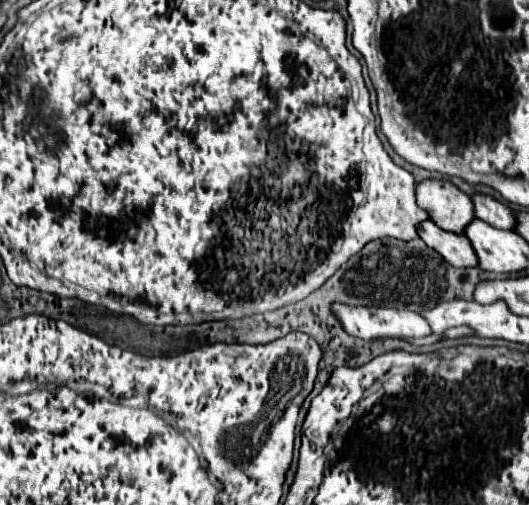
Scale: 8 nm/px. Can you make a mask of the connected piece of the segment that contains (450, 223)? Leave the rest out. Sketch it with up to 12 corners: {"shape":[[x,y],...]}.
{"shape":[[450,180],[418,182],[416,200],[448,232],[476,218]]}

